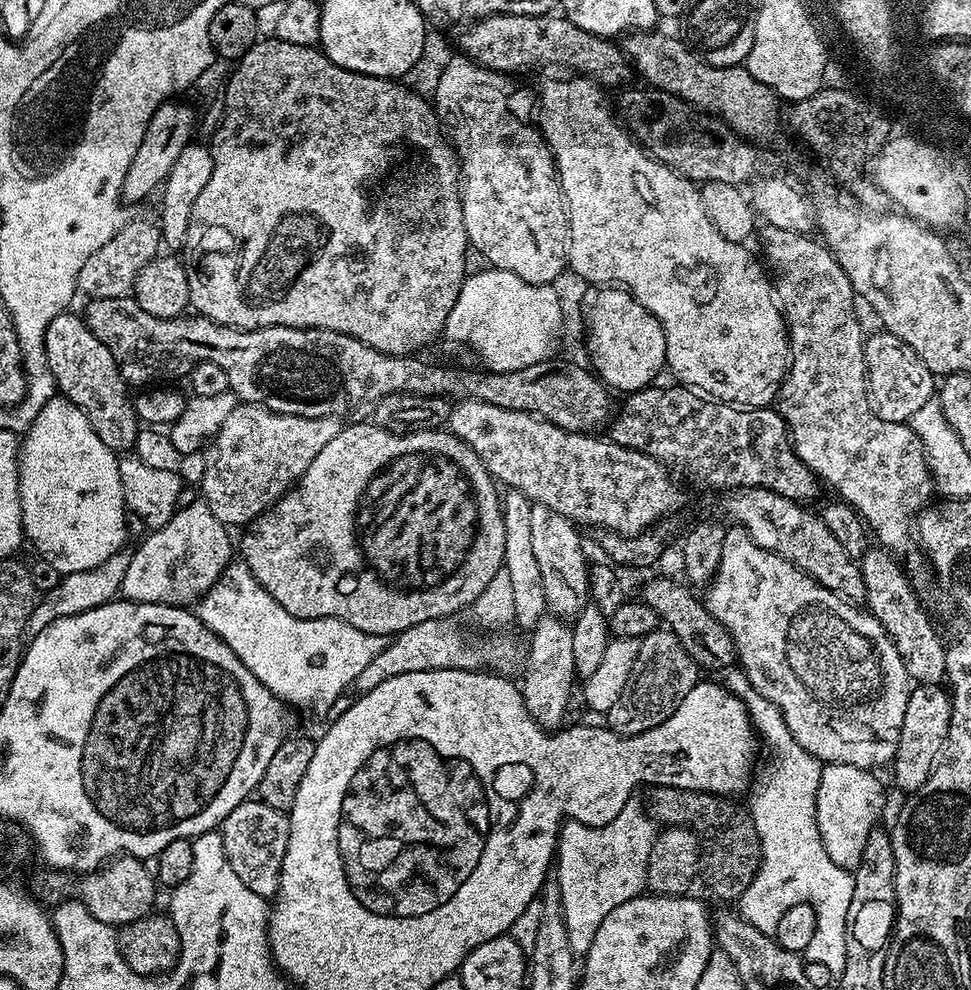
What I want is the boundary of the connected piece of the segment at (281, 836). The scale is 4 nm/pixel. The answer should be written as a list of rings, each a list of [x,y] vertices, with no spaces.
[[[249,798],[230,810],[218,831],[224,843],[224,859],[230,862],[230,870],[234,870],[234,874],[242,878],[242,883],[254,890],[254,894],[275,897],[280,889],[282,858],[288,841],[287,815],[266,806],[259,798]]]

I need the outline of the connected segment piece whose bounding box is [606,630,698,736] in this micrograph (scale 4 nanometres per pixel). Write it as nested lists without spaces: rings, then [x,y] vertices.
[[[669,630],[648,633],[640,640],[638,658],[634,658],[634,670],[626,678],[626,687],[618,697],[618,702],[610,706],[606,713],[607,727],[619,736],[637,736],[670,718],[678,710],[678,702],[690,694],[698,682],[698,667],[682,644]]]

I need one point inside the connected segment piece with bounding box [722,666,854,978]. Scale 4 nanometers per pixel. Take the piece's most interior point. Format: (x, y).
(794, 869)

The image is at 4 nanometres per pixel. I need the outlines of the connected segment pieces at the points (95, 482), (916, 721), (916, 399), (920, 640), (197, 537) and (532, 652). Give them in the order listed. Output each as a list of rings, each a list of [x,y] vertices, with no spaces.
[[[59,394],[46,402],[46,406],[42,406],[42,410],[35,413],[31,420],[28,433],[22,436],[18,474],[25,541],[36,547],[37,554],[56,574],[94,570],[94,566],[102,566],[102,562],[121,551],[125,547],[124,539],[128,536],[117,453],[112,452],[106,442],[98,438],[98,434],[94,434],[94,426],[90,426],[90,418],[86,418],[84,410]]]
[[[940,686],[913,687],[906,702],[905,718],[902,720],[896,755],[890,763],[892,776],[904,794],[917,792],[922,782],[930,778],[932,767],[936,764],[944,745],[952,713],[952,697],[943,687],[941,688]]]
[[[877,330],[873,336],[865,339],[864,370],[869,401],[878,418],[886,422],[902,424],[911,421],[915,411],[934,396],[934,374],[926,362],[922,362],[922,358],[918,358],[918,354],[914,354],[914,350],[902,342],[902,338],[889,332]]]
[[[869,550],[859,561],[861,576],[865,582],[867,611],[884,627],[889,638],[897,647],[898,654],[905,662],[911,679],[916,682],[940,682],[945,679],[944,649],[945,641],[940,641],[936,628],[927,614],[923,612],[908,576],[895,564],[893,557],[884,550]]]
[[[196,498],[193,504],[185,503],[177,507],[175,514],[166,522],[166,526],[153,528],[148,537],[141,542],[128,557],[126,578],[122,578],[120,596],[139,604],[175,604],[192,606],[200,601],[218,582],[218,578],[234,560],[234,540],[228,537],[229,525],[214,518],[214,510],[203,499]]]
[[[545,614],[531,629],[530,636],[532,641],[528,644],[528,665],[524,668],[524,681],[521,679],[518,687],[530,718],[534,718],[534,722],[545,730],[556,730],[565,723],[568,699],[572,696],[572,680],[577,679],[572,630],[559,616]]]

